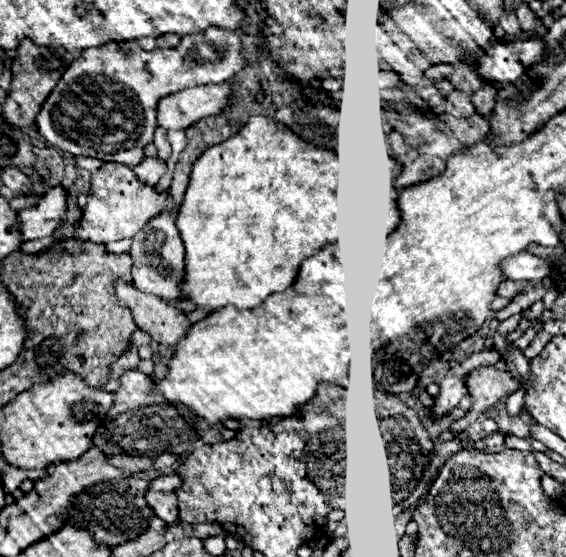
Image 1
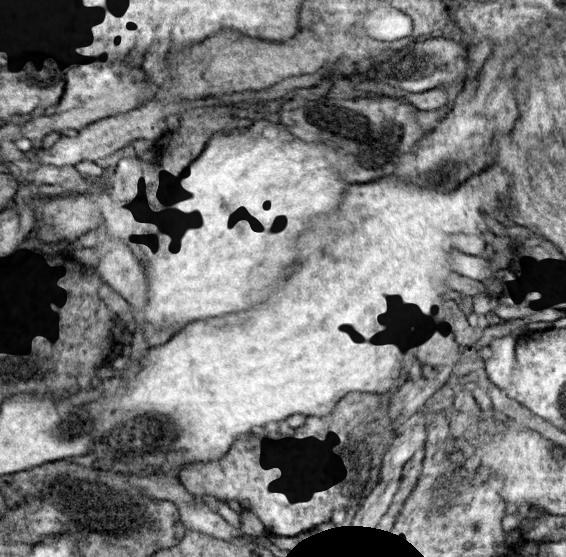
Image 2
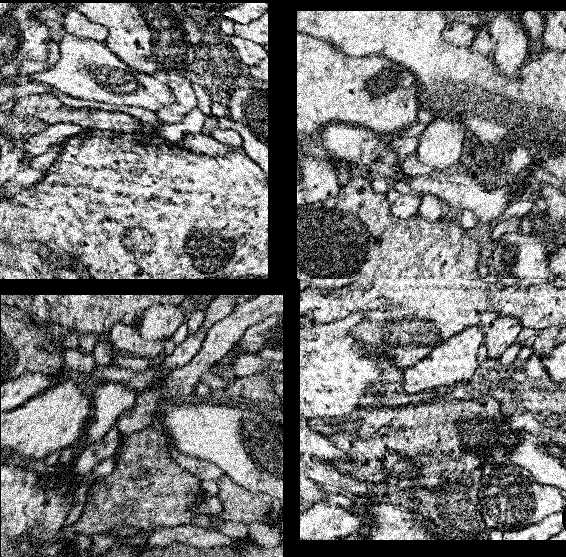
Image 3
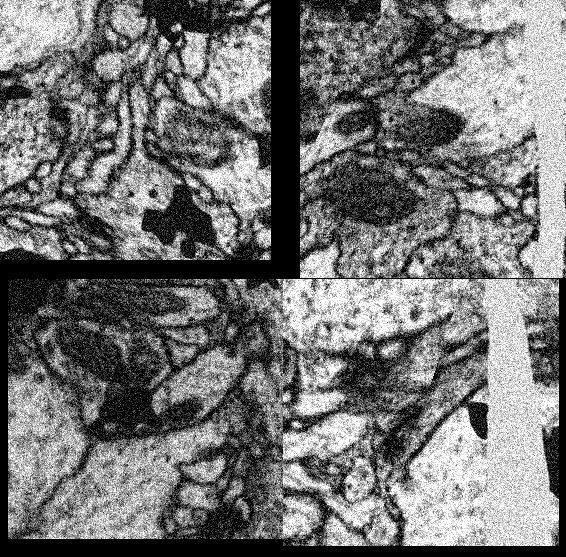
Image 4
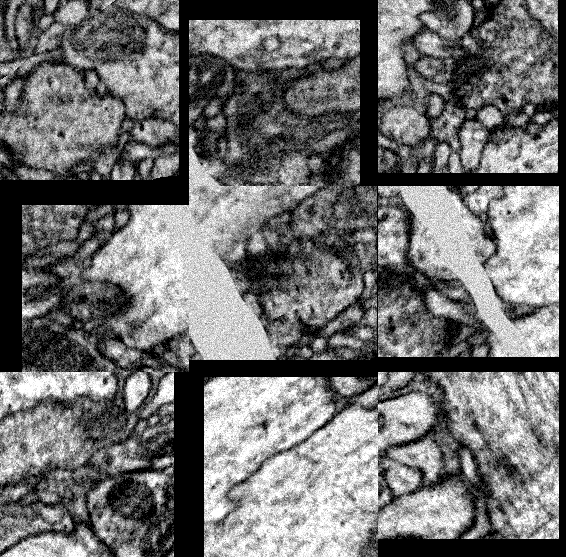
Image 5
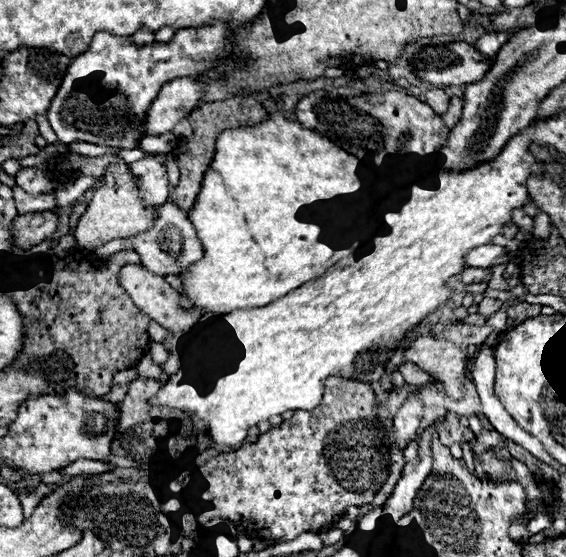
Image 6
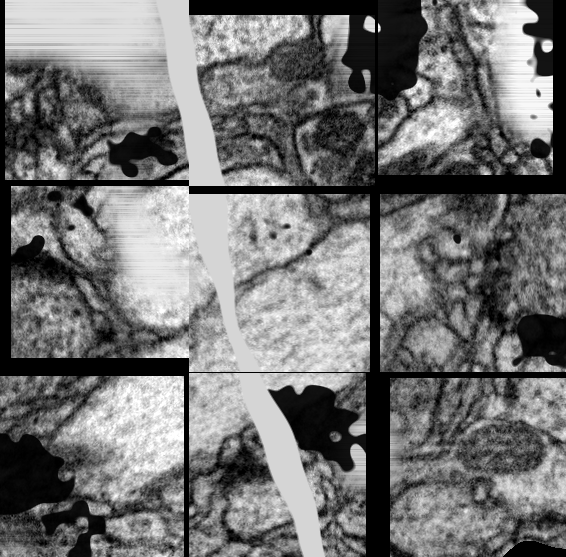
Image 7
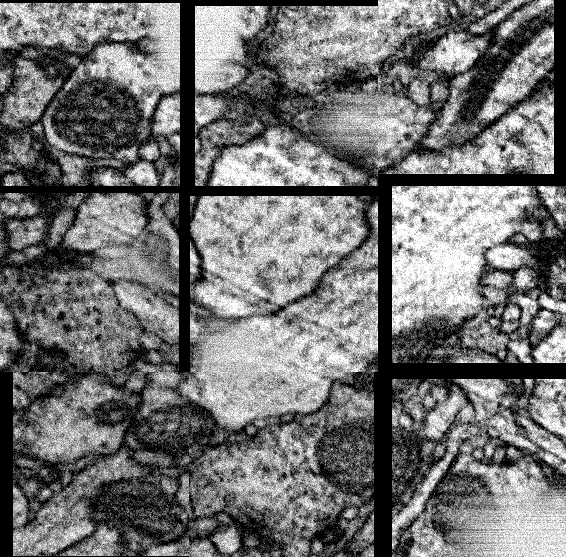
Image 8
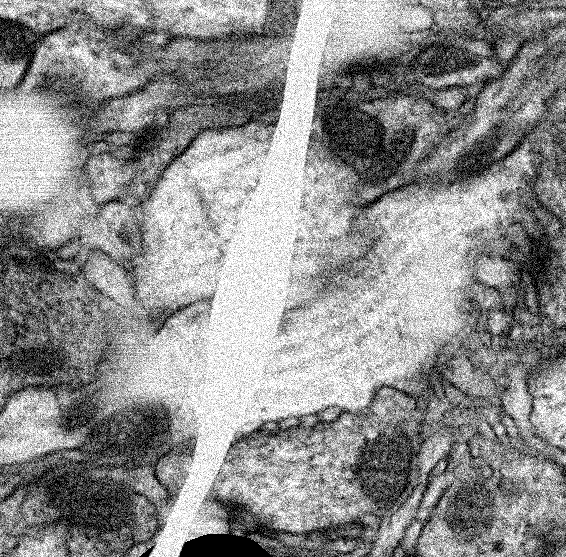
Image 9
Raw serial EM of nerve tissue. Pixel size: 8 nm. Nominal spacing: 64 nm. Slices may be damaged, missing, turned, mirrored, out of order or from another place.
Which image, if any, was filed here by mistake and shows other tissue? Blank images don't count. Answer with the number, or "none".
3

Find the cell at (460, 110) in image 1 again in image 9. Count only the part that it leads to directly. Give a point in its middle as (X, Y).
(450, 100)

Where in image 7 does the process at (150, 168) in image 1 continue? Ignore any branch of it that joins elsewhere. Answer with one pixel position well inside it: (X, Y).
(97, 193)

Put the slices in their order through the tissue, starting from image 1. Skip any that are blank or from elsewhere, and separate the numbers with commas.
1, 8, 6, 9, 2, 4, 5, 7

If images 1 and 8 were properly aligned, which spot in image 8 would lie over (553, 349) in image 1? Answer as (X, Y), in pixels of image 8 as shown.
(557, 341)

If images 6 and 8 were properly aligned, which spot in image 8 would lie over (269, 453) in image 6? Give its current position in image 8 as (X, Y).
(268, 449)

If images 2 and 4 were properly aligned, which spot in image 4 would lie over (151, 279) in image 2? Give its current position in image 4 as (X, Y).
(411, 533)

